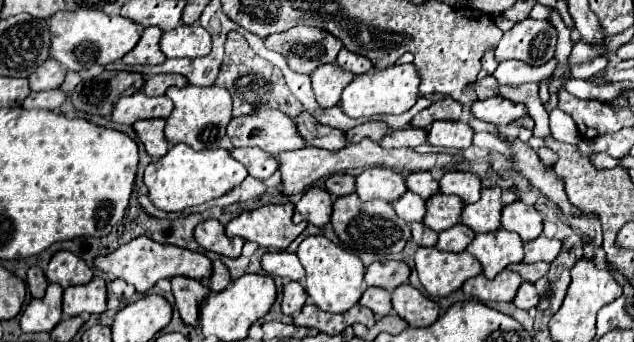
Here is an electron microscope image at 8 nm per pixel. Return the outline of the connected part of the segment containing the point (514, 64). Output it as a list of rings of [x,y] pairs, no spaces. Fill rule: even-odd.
[[[502,61],[492,73],[492,77],[498,81],[498,85],[522,85],[530,81],[540,83],[542,79],[550,77],[554,69],[556,69],[556,61],[548,61],[548,65],[542,67],[530,67],[520,61]]]

